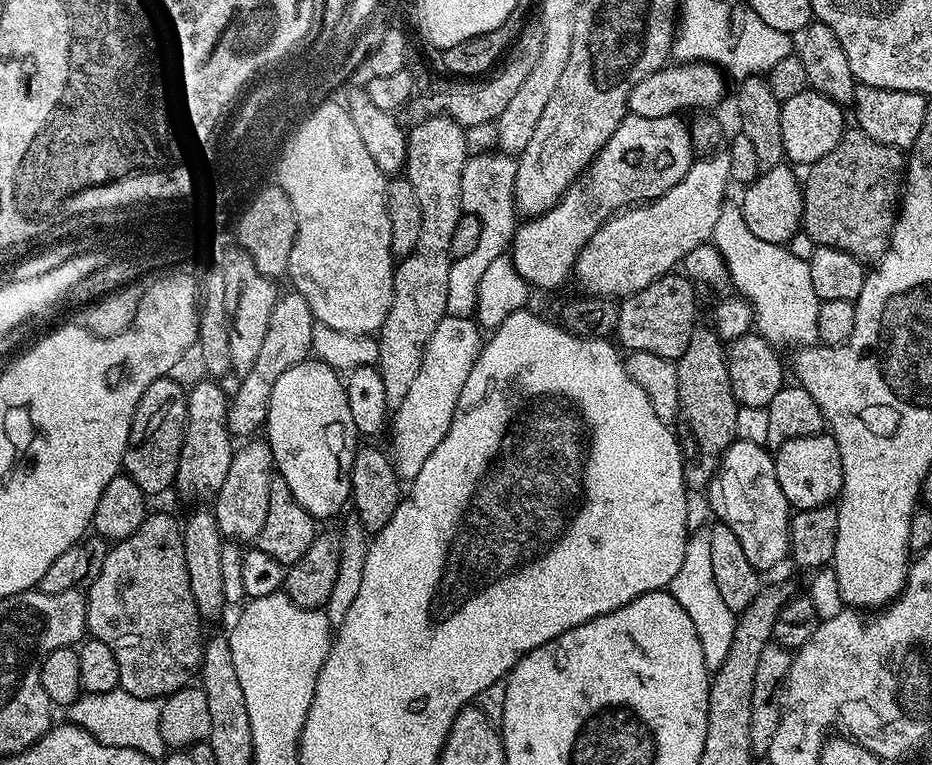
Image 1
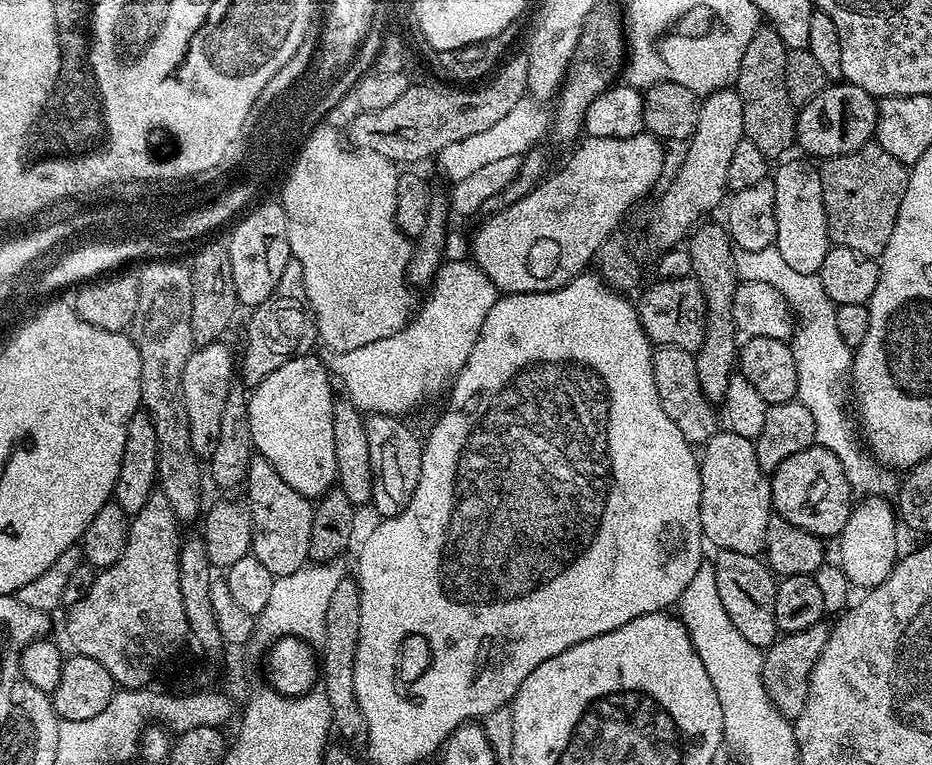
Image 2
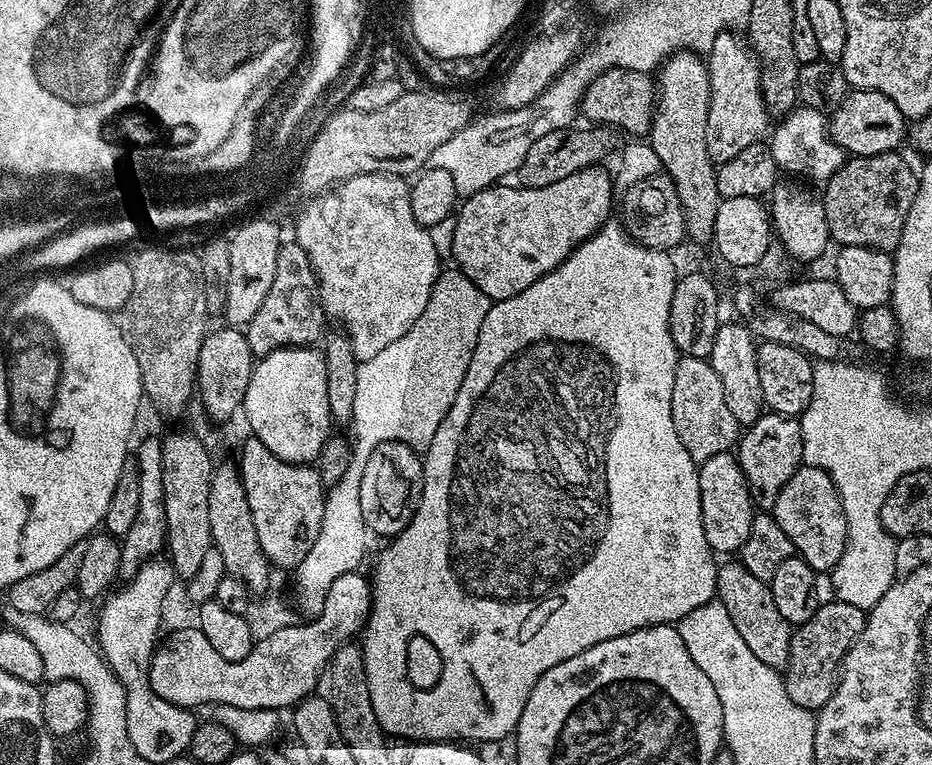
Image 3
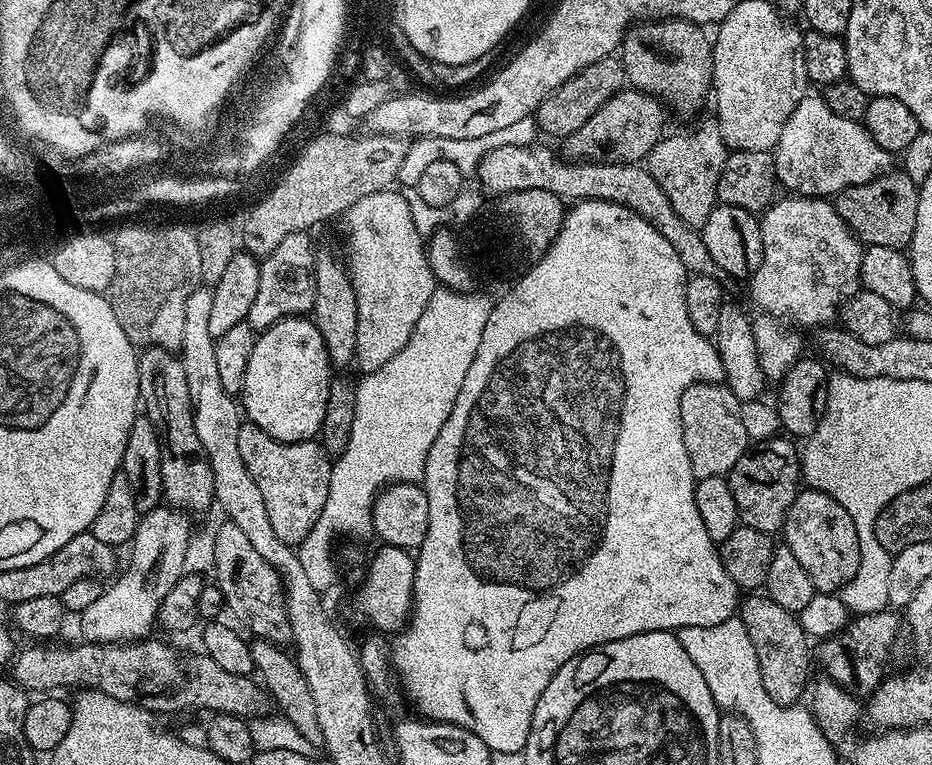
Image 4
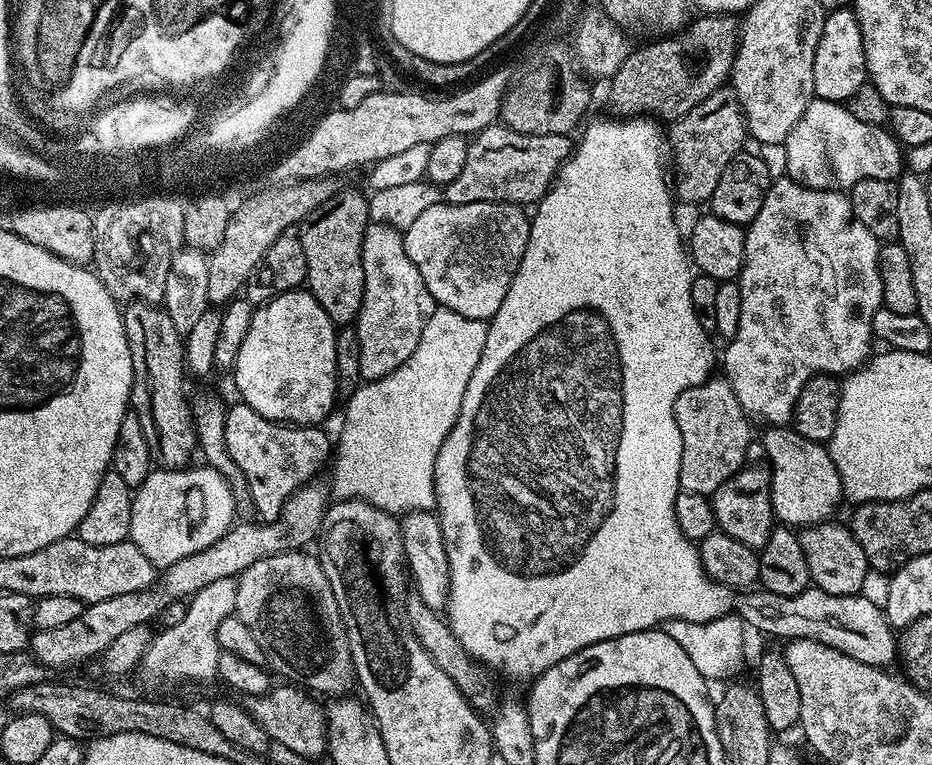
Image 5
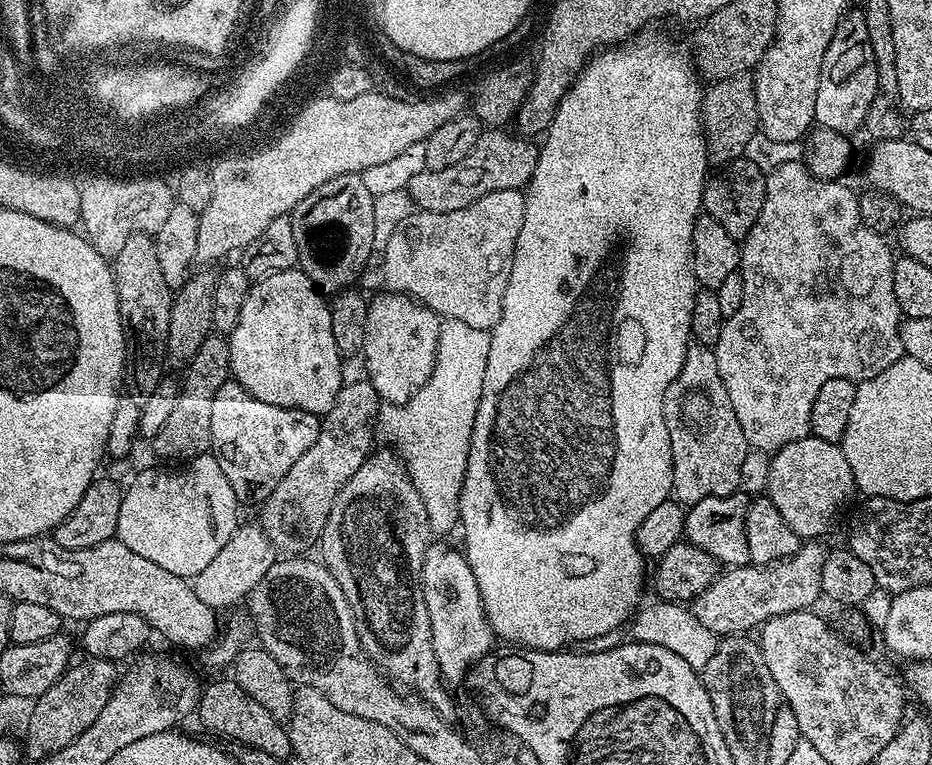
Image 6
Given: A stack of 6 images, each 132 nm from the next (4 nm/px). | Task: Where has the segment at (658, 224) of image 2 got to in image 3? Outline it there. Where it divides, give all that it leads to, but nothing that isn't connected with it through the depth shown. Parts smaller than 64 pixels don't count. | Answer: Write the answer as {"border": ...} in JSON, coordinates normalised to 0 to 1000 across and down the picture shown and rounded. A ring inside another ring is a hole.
{"border":[[[784,41],[773,42],[764,56],[764,64],[758,69],[758,94],[764,106],[762,112],[762,133],[760,135],[760,153],[758,154],[758,186],[765,212],[776,212],[788,207],[792,196],[806,188],[817,187],[820,171],[826,167],[826,148],[820,136],[819,123],[815,120],[815,86],[806,61],[797,51],[789,52]]]}

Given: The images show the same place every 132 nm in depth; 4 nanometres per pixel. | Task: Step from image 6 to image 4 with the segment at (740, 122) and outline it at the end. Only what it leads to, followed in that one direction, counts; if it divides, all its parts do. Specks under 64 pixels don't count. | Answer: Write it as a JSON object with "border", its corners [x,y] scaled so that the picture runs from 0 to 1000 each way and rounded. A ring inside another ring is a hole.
{"border":[[[760,154],[748,165],[747,173],[725,173],[714,176],[697,196],[693,207],[696,227],[710,243],[710,254],[719,259],[719,269],[727,275],[727,285],[742,298],[754,299],[758,285],[769,269],[768,250],[775,217],[783,201],[773,174],[773,163],[767,156]]]}

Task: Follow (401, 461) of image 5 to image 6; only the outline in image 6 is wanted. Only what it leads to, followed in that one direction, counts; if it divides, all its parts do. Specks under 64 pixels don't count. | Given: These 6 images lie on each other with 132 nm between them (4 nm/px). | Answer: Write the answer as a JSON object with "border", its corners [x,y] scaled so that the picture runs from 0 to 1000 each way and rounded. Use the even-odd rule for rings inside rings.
{"border":[[[476,418],[472,425],[472,441],[468,454],[468,477],[464,492],[435,528],[409,532],[402,550],[405,566],[416,575],[433,604],[442,634],[448,641],[457,661],[460,692],[469,702],[476,703],[481,694],[490,689],[494,678],[494,642],[500,620],[500,604],[504,593],[504,573],[509,562],[509,546],[513,541],[513,525],[517,520],[517,494],[521,494],[521,468],[526,463],[527,438],[518,429],[500,426],[500,421]]]}

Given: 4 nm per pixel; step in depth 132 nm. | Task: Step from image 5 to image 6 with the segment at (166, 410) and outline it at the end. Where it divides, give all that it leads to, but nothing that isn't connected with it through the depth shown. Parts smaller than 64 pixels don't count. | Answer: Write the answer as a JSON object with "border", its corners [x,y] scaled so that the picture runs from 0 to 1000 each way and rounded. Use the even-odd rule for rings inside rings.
{"border":[[[149,303],[131,320],[118,345],[124,366],[129,414],[135,441],[135,502],[141,516],[153,520],[165,515],[165,505],[178,490],[178,437],[182,431],[182,405],[187,378],[174,363],[170,348],[167,315],[162,307]]]}

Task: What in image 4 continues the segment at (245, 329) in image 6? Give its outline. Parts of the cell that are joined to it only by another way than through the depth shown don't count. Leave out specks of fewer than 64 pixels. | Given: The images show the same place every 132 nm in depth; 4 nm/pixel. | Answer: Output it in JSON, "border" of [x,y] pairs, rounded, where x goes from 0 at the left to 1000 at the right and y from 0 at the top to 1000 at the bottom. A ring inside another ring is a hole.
{"border":[[[307,413],[294,421],[294,426],[290,426],[284,434],[278,435],[273,447],[273,458],[268,458],[268,473],[264,473],[264,494],[260,514],[261,542],[269,553],[285,562],[290,573],[298,573],[303,578],[336,574],[343,563],[345,546],[350,546],[353,495],[352,459],[350,447],[345,447],[341,426],[333,416]]]}

